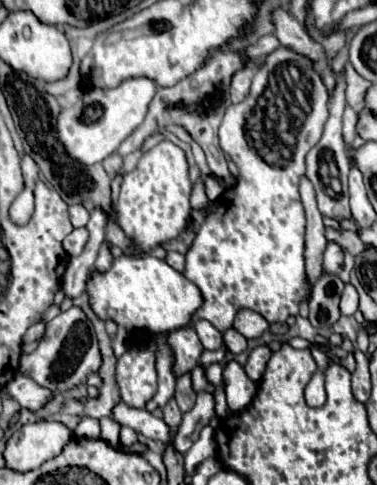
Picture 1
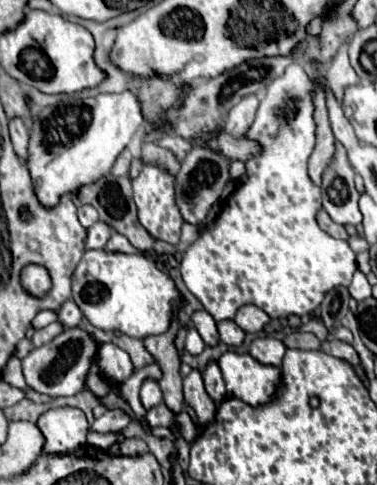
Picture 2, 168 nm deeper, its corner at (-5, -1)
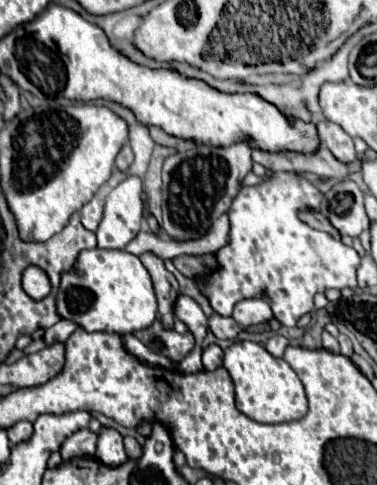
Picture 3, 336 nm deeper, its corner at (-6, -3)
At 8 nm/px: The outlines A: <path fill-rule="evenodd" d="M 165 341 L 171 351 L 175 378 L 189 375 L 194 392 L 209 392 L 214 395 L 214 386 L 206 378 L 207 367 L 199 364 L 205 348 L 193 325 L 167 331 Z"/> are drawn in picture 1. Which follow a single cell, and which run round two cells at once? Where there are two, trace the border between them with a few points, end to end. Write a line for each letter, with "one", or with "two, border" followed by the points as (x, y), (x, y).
A: one

